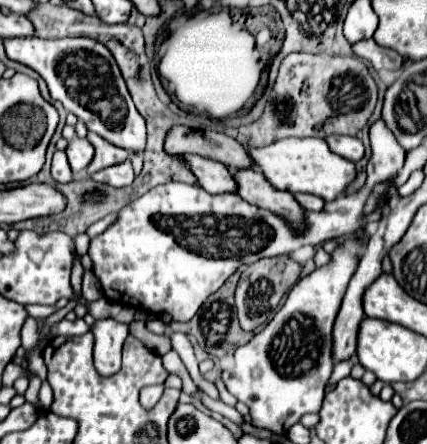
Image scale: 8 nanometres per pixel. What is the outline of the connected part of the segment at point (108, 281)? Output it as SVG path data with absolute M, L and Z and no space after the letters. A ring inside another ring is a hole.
M375 121L369 135L373 155L367 163L367 181L363 189L325 203L321 213L307 211L307 231L303 233L295 233L281 217L249 205L233 193L211 195L199 185L187 183L167 183L151 189L121 209L115 223L91 239L89 257L95 277L103 283L103 295L109 301L133 305L137 309L141 307L155 315L167 313L173 321L189 321L203 301L207 301L239 265L249 265L259 257L293 253L303 245L315 247L335 237L353 235L369 223L379 221L389 201L399 195L391 181L405 163L405 151L393 133L385 129L383 121ZM381 183L387 183L387 191L379 197L377 209L373 213L363 213L365 201Z

